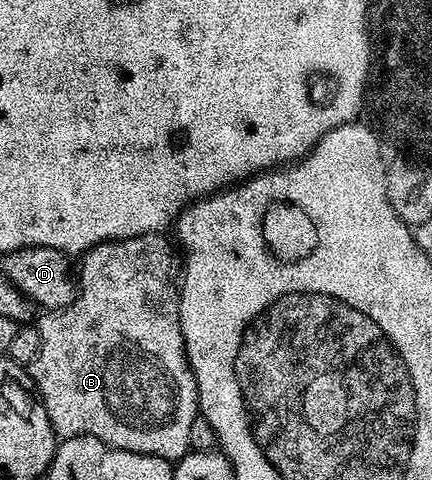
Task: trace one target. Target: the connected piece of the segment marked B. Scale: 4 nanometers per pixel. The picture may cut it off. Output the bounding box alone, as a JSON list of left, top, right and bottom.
[31,232,199,463]

